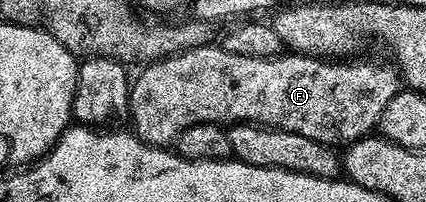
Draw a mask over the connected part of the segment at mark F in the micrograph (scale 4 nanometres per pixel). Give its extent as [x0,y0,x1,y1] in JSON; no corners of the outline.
[130,44,400,148]

